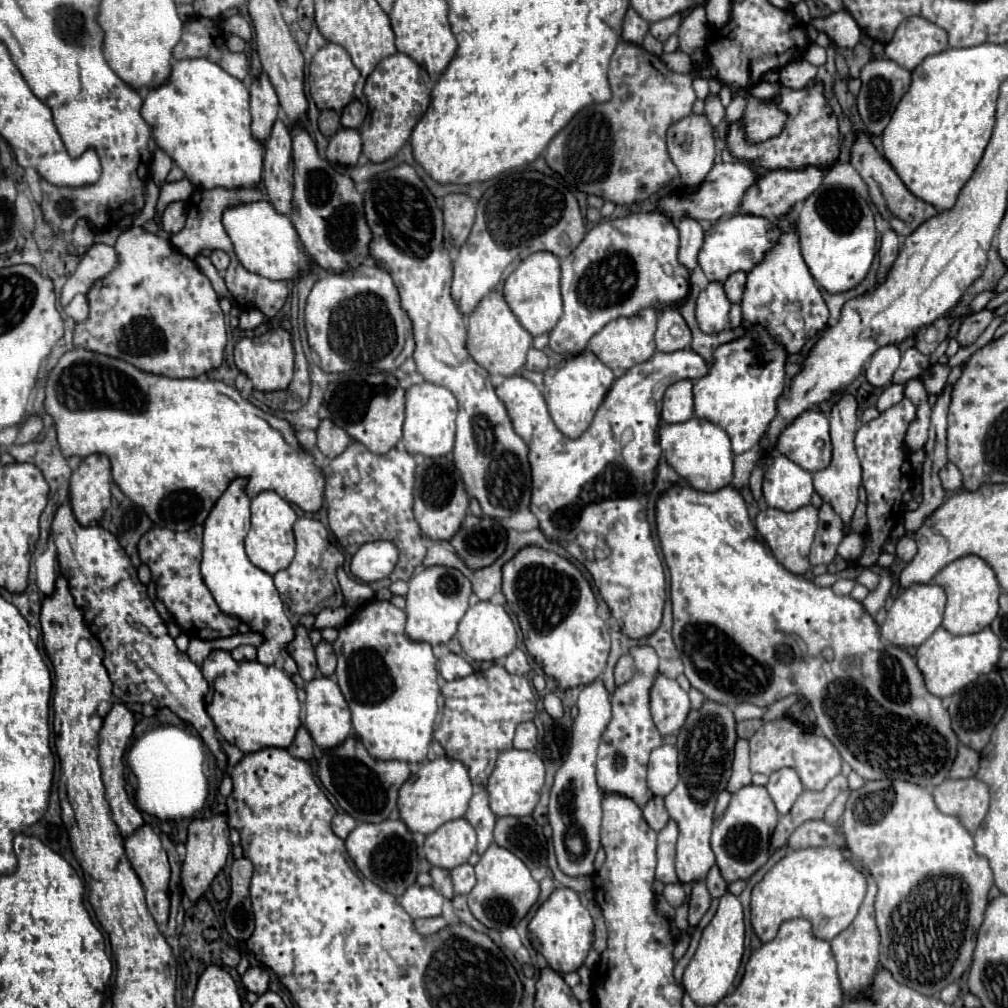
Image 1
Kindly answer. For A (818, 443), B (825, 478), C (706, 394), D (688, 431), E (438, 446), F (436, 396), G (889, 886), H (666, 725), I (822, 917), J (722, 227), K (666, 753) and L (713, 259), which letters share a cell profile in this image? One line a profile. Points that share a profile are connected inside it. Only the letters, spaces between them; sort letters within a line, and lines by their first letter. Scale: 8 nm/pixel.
A
B
C
D
E F
G
H
I
J L
K

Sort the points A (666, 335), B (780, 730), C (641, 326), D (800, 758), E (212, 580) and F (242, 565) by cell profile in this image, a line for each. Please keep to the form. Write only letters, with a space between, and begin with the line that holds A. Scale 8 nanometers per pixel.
A
B D
C
E F

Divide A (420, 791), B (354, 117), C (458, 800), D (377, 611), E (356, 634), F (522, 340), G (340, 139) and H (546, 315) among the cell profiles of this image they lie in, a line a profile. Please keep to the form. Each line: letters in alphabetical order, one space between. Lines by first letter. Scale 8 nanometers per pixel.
A C
B
D E
F
G
H

